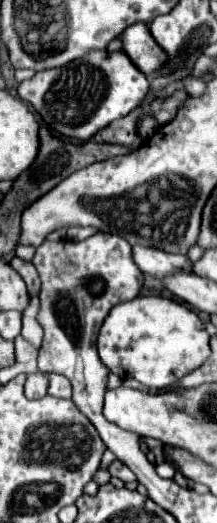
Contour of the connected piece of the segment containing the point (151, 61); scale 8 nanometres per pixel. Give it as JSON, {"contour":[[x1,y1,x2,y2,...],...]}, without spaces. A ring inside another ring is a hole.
{"contour":[[134,24,126,28,122,38,124,38,124,52,146,76,152,76,154,72,160,72,168,66,166,52,162,52,160,44,154,40,154,36,150,36,146,24]]}

